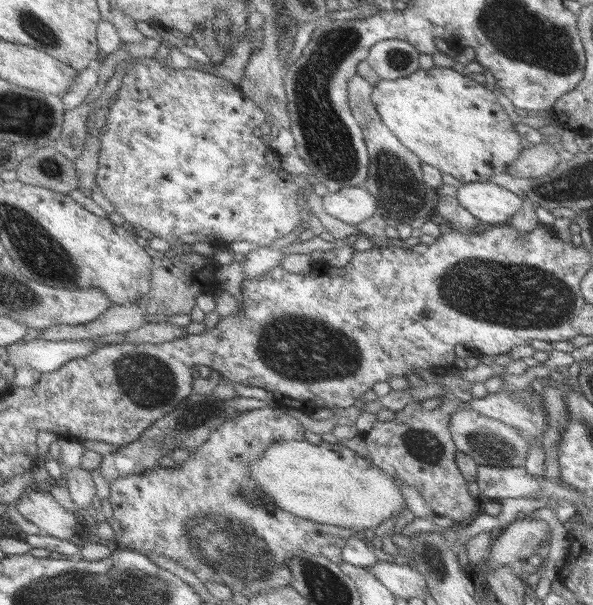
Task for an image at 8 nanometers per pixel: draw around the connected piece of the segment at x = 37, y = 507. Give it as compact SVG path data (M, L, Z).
M33 486L16 502L16 509L26 520L36 525L41 533L63 540L71 540L76 535L76 525L78 525L76 515L64 509L50 492L44 493Z

